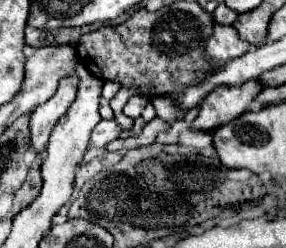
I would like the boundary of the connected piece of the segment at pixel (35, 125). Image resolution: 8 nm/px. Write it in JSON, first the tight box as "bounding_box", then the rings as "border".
{"bounding_box":[31,75,79,153],"border":[[[77,75],[61,79],[57,93],[31,113],[31,147],[37,149],[37,153],[41,153],[47,147],[51,129],[69,111],[71,103],[75,101],[77,83],[79,83]]]}

